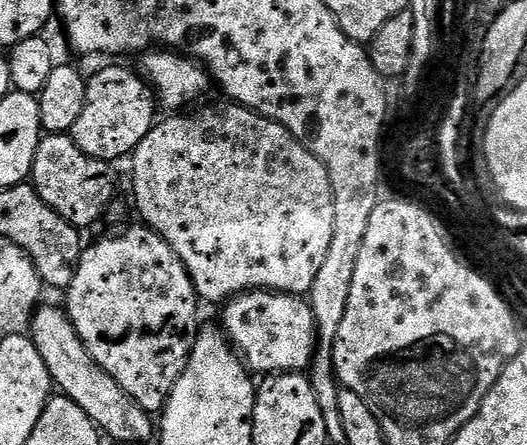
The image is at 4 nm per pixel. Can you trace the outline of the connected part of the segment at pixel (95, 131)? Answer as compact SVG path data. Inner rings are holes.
M104 68L93 80L87 81L82 114L78 114L78 122L74 122L70 135L90 158L117 162L123 156L124 159L131 157L152 129L158 104L151 87L133 72L128 68Z

